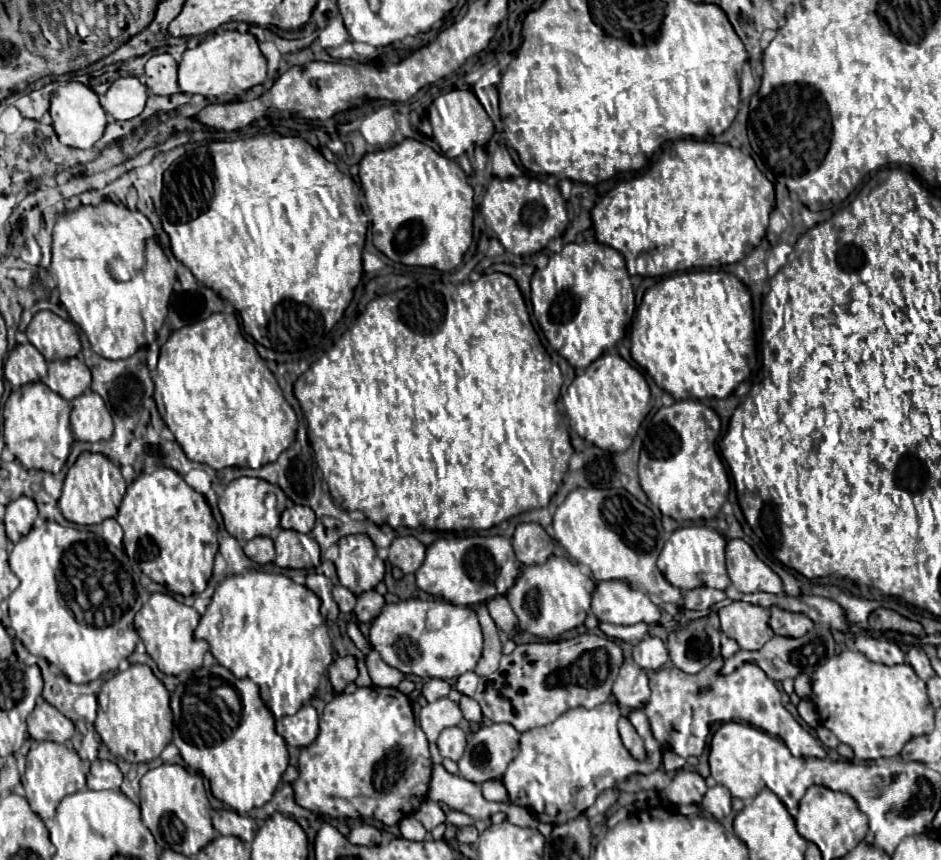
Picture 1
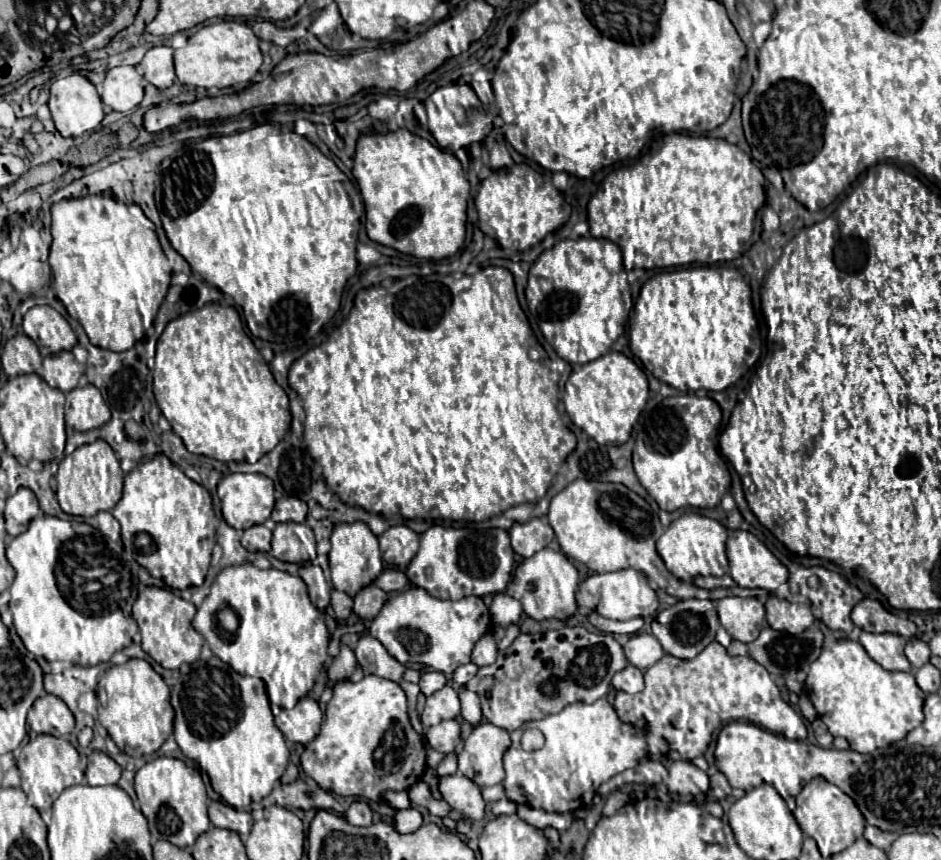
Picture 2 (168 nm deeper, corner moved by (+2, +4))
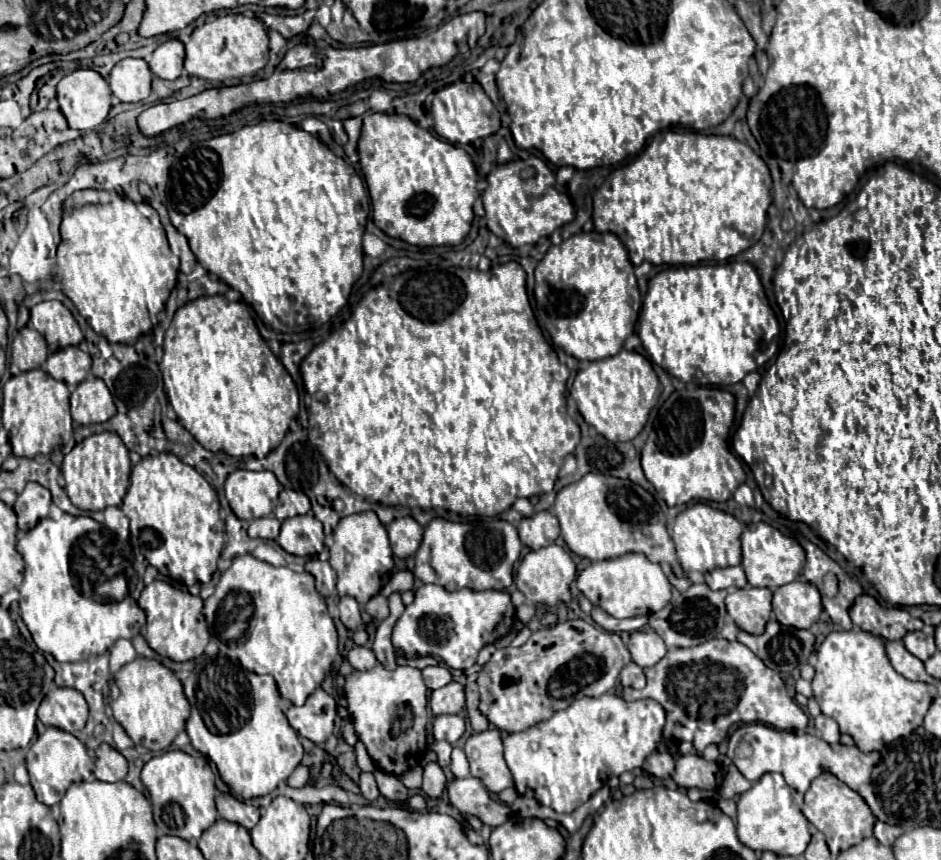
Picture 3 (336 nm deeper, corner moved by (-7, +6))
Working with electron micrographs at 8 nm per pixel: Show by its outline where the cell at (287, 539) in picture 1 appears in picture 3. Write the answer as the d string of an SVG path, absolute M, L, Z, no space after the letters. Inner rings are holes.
M311 514L286 518L278 536L278 544L288 554L313 557L325 548L322 523Z

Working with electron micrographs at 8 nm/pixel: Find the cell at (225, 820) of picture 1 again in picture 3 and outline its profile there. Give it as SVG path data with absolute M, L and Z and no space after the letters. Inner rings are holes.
M220 794L216 798L216 808L218 814L228 820L228 822L236 822L240 826L244 826L246 830L252 830L256 826L256 822L260 820L260 812L254 806L248 806L240 800L236 800L232 794Z

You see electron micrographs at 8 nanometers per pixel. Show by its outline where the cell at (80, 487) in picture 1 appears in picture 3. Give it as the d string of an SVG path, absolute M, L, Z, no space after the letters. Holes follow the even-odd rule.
M102 432L82 440L70 454L64 456L62 462L66 494L80 510L104 510L108 506L120 506L130 486L130 470L132 466L128 450L116 432Z

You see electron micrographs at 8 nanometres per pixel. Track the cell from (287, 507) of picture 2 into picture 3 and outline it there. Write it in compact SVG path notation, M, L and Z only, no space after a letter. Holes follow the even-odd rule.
M282 490L280 492L280 500L274 510L274 516L278 520L286 520L292 516L308 514L308 512L310 512L310 500L304 492L296 492L296 490Z

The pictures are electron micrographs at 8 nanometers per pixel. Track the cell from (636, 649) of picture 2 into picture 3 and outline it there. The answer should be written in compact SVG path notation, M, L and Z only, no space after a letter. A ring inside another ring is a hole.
M634 632L630 636L630 642L628 642L628 650L632 654L632 660L642 666L642 668L648 668L648 666L654 666L656 662L660 662L666 654L666 646L664 646L664 640L656 634L656 632Z

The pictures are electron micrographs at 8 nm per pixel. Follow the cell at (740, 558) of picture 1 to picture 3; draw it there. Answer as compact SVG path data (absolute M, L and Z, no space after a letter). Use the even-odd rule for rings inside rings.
M764 522L748 524L742 532L742 568L746 572L750 586L774 590L784 584L790 584L800 576L804 560L806 560L804 550L796 540L784 536L780 530Z

